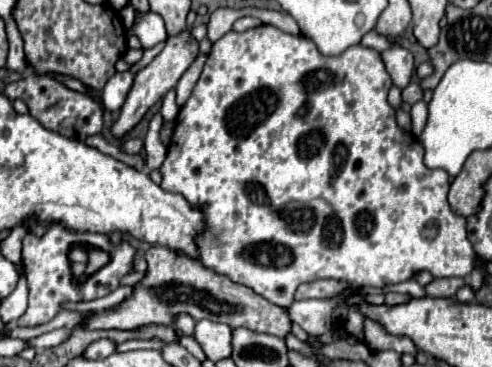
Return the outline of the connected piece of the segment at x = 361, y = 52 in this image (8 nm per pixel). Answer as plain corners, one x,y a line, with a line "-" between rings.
256,26
246,32
228,32
222,36
210,50
204,70
192,90
192,96
182,106
176,116
176,126
168,144
168,154
162,172
162,188
168,192
182,194
194,208
204,212
206,232
198,238
200,246
200,262
206,268
216,270
256,290
256,294
264,296
268,302
288,308
294,302
294,292
302,282
318,280
318,278
334,278
344,280
348,284
360,286
386,286
398,284
412,278
420,270
432,272
434,278
446,276
468,276
474,264
474,248
466,234
466,220
456,216
446,200
450,188
450,176
446,170
428,170
422,164
424,148
412,136
412,132
404,132
394,116
392,106
388,104
388,90
392,88
392,80
388,78
384,60
380,52
364,46
350,46
340,56
328,58
322,56
314,42
306,36
292,36
276,26

